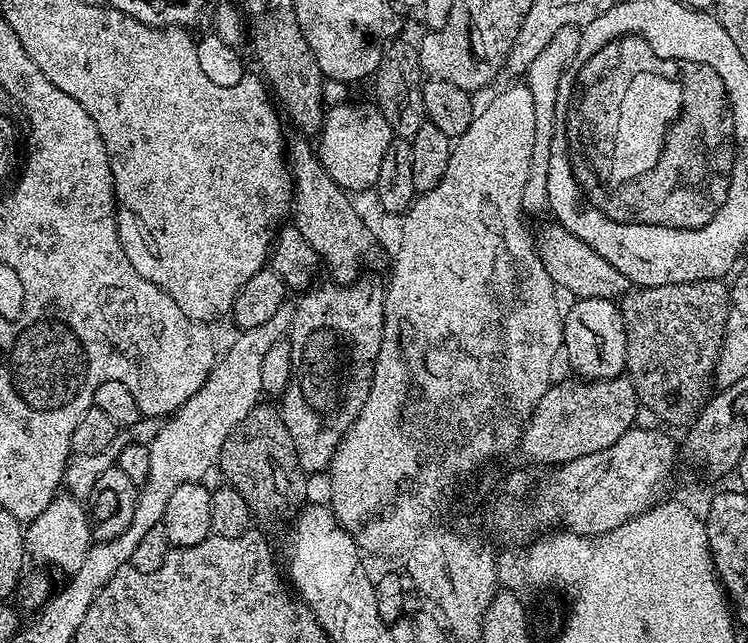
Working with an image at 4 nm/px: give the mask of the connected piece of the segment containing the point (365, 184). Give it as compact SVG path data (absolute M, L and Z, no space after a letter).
M336 104L327 109L324 114L324 124L318 133L318 155L326 174L334 178L339 188L343 188L349 194L375 189L378 182L378 174L382 170L382 158L386 154L386 146L392 141L392 127L386 122L379 107L367 108L364 104Z

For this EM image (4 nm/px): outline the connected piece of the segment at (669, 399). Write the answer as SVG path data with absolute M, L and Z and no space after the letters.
M723 279L719 280L695 280L694 282L682 282L681 284L667 284L666 286L654 286L653 288L640 288L635 294L629 294L619 301L620 313L624 316L624 325L628 335L628 345L626 346L626 374L634 382L636 393L641 405L648 408L660 420L665 420L672 428L687 429L692 421L699 415L706 401L709 399L710 392L707 392L708 384L710 388L710 377L716 367L716 359L723 344L726 334L726 318L728 317L728 293L729 285Z

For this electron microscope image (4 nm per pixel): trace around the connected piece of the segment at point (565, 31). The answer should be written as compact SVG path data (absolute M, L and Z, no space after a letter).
M562 26L554 38L542 49L542 54L530 62L526 73L526 83L530 90L530 98L534 98L534 122L536 123L536 137L534 138L534 158L530 166L530 178L526 178L526 190L522 190L522 206L525 210L531 209L531 204L536 203L542 210L548 208L548 191L546 190L546 178L550 174L550 142L554 138L556 129L556 107L558 106L558 86L566 74L566 70L574 62L574 54L578 54L578 42L580 41L581 29L574 26Z

